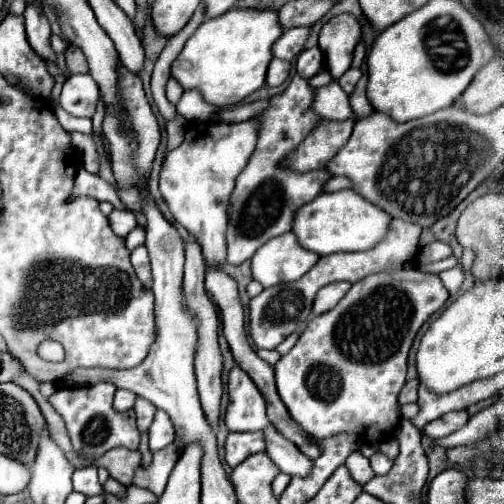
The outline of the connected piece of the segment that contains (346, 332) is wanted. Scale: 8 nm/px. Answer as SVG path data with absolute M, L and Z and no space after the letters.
M400 269L396 275L376 273L352 285L346 297L332 311L318 315L308 323L290 353L274 365L278 395L282 397L290 415L316 439L334 437L340 433L366 433L364 437L368 441L372 439L374 445L390 441L400 423L398 395L406 383L408 351L418 329L446 303L446 299L448 291L440 283L438 275L424 273L420 269Z

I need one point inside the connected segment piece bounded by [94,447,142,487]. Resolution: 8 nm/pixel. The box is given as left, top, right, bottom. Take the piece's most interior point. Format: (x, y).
(122, 463)

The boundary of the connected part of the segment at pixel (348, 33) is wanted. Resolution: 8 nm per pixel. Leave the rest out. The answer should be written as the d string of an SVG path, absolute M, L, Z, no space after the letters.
M348 13L332 17L328 23L322 25L318 35L318 47L324 53L326 67L334 79L340 79L348 71L358 39L360 25Z

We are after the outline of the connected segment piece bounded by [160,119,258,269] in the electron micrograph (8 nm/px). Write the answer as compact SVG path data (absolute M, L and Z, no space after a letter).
M190 123L184 143L166 153L160 171L160 193L168 203L172 217L188 231L188 235L202 247L206 269L222 267L226 263L226 225L228 225L228 197L232 193L236 175L248 163L256 147L256 123Z

